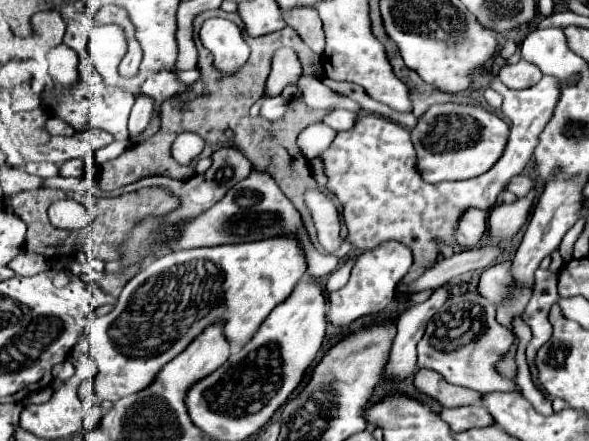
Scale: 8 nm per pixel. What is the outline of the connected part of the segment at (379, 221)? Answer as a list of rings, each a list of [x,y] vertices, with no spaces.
[[[543,77],[535,87],[521,91],[507,89],[495,78],[491,88],[503,95],[501,111],[511,121],[511,135],[503,157],[491,171],[487,171],[487,175],[467,181],[443,181],[437,185],[423,181],[409,131],[377,115],[361,115],[351,131],[337,133],[331,147],[321,153],[329,177],[327,189],[331,189],[343,205],[349,241],[353,245],[379,245],[387,239],[397,239],[413,249],[415,263],[403,277],[403,285],[419,279],[419,275],[435,263],[439,257],[437,241],[451,247],[455,245],[455,223],[459,223],[463,211],[471,207],[489,211],[511,177],[523,173],[537,147],[537,137],[551,119],[561,93],[559,83],[551,77]]]

